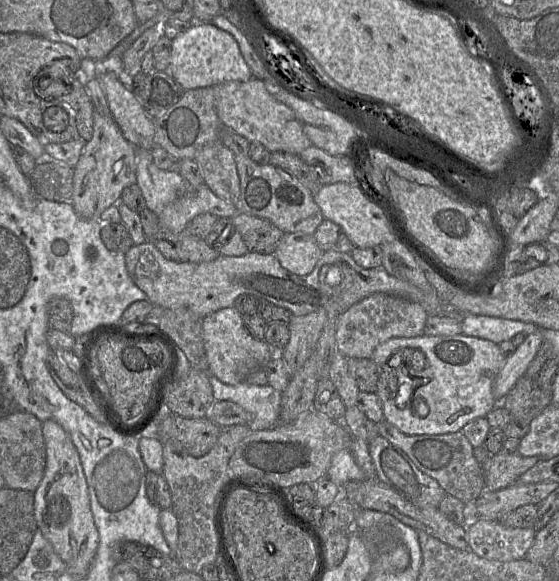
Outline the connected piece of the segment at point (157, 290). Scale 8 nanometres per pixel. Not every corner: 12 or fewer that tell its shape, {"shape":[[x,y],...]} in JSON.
{"shape":[[324,251],[303,276],[274,254],[166,259],[124,253],[153,306],[204,318],[240,295],[304,316],[372,294],[424,292],[382,266]]}

